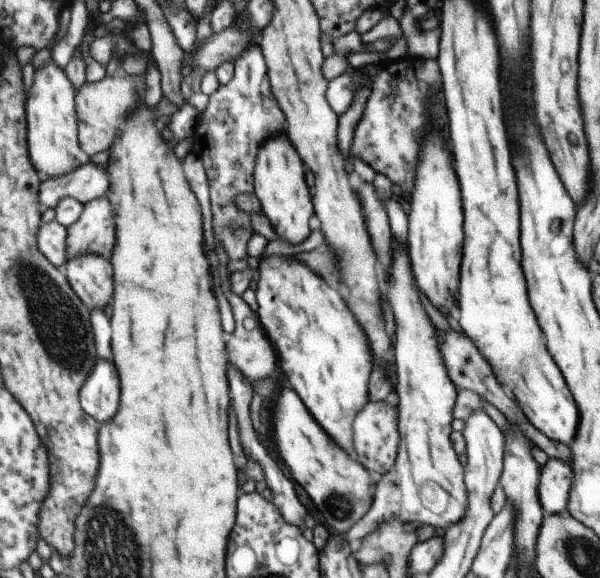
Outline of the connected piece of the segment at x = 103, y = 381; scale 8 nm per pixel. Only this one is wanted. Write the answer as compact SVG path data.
M98 357L90 376L80 388L80 406L99 424L110 420L118 410L118 372L110 360Z

